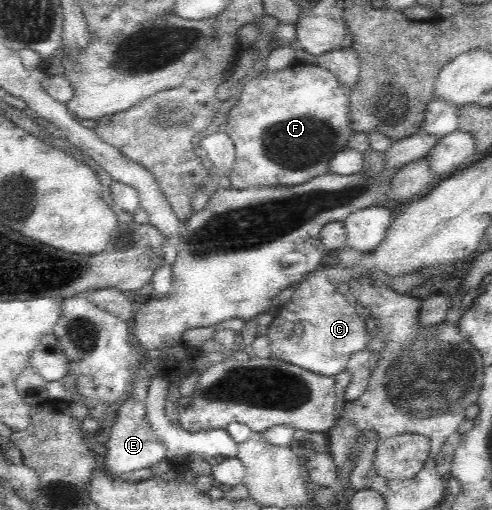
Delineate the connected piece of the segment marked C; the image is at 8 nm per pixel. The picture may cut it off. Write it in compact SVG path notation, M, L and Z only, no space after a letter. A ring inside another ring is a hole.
M323 269L312 271L304 280L294 286L293 297L282 306L277 306L275 317L268 326L267 337L271 344L273 356L291 363L293 366L302 367L319 375L334 378L337 373L346 369L349 357L355 351L365 349L372 334L371 322L368 318L359 315L347 299L337 293L335 281L327 278Z

